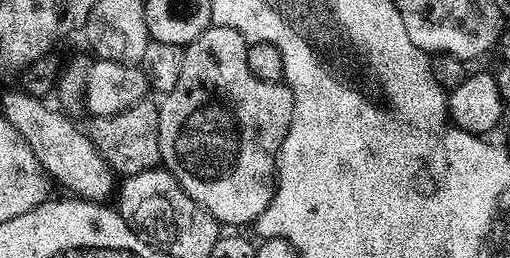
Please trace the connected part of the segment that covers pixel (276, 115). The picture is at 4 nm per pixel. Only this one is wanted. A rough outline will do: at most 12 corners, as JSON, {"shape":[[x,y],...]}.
{"shape":[[211,25],[161,99],[161,165],[226,228],[274,199],[294,97]]}

